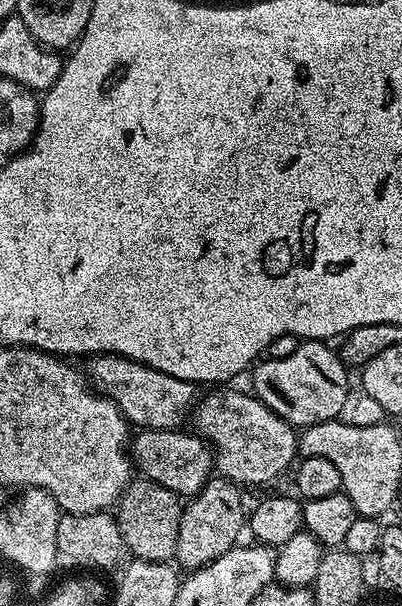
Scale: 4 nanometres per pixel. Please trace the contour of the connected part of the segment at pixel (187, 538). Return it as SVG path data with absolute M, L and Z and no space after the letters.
M211 476L206 486L183 506L175 558L180 567L184 566L184 571L199 570L240 541L239 529L245 526L245 510L243 514L243 498L239 490L240 487L228 478Z

